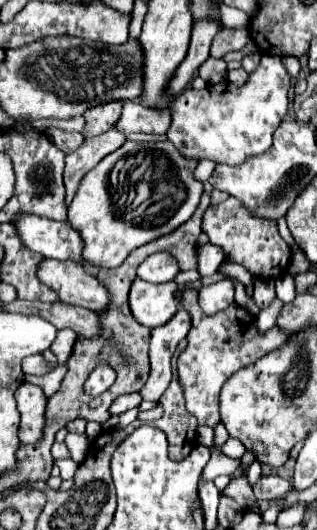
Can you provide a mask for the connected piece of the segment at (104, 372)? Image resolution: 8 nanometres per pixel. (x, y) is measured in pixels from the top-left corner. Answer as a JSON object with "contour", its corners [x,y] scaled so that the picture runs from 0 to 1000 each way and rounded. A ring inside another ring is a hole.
{"contour":[[[309,689],[309,692],[290,700],[290,708],[278,711],[265,734],[271,734],[278,745],[315,745],[322,738],[334,738],[334,734],[353,726],[360,715],[366,715],[366,704],[360,704],[341,689],[322,689],[322,692]]]}

